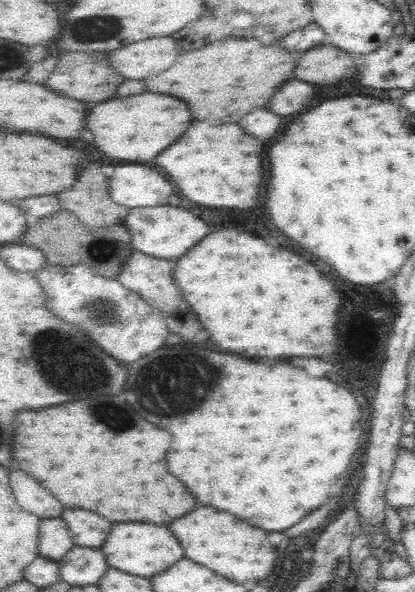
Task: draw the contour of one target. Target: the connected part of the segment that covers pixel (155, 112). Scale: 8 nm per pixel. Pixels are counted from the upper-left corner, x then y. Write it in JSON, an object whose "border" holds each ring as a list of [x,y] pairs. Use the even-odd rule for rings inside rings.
{"border":[[[151,93],[107,99],[89,109],[85,115],[85,131],[93,135],[93,147],[109,159],[133,163],[153,161],[157,151],[169,147],[189,127],[189,123],[189,113],[183,103],[173,97]]]}

